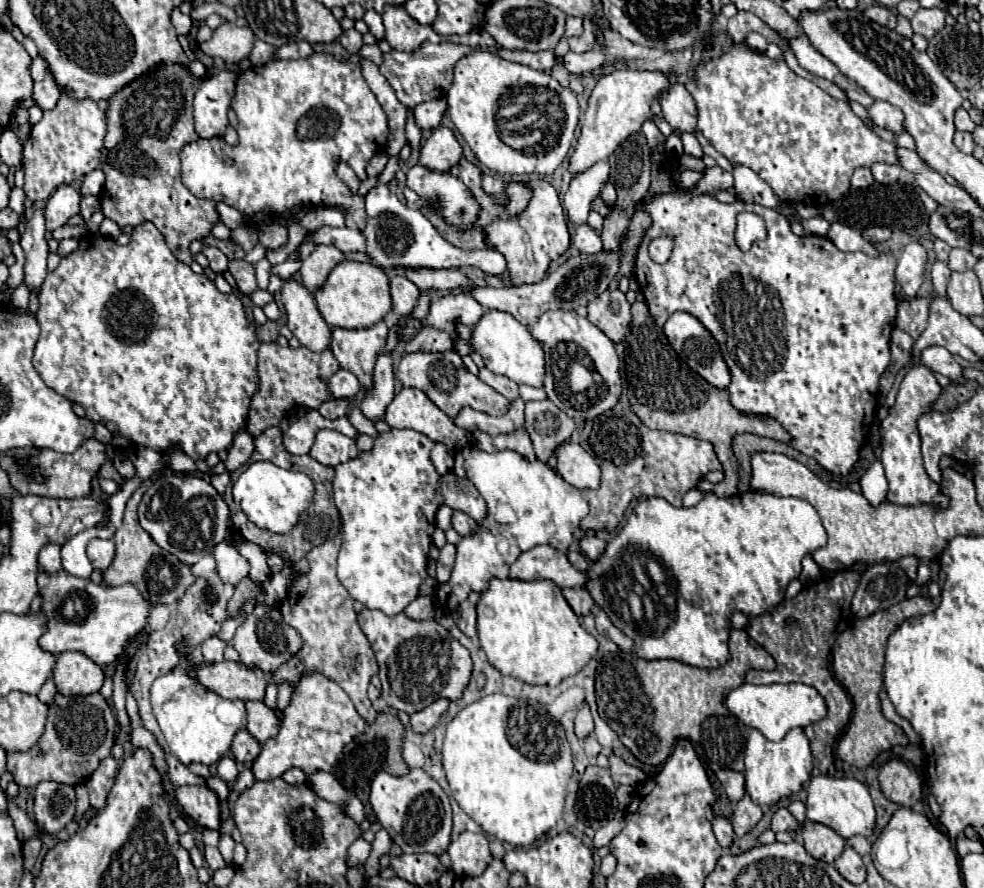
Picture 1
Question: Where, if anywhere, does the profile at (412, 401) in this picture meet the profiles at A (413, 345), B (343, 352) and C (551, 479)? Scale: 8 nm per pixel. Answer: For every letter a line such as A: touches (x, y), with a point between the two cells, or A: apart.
A: apart
B: apart
C: touches (461, 447)

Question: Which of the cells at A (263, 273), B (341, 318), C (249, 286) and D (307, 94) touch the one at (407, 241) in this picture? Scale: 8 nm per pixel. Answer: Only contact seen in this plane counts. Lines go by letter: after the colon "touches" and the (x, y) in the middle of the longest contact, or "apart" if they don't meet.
A: apart
B: touches (379, 266)
C: apart
D: touches (365, 212)

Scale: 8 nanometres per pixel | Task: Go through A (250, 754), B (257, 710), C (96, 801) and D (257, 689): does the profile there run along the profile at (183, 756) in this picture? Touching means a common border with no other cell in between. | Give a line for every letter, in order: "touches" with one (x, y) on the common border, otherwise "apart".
A: touches (234, 736)
B: touches (246, 715)
C: apart
D: touches (212, 690)

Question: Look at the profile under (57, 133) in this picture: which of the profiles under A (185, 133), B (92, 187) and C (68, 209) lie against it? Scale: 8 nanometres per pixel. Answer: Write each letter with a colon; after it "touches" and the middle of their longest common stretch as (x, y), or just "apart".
A: touches (103, 139)
B: touches (90, 171)
C: touches (57, 187)

